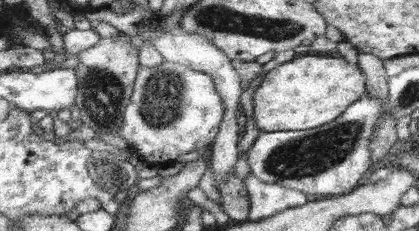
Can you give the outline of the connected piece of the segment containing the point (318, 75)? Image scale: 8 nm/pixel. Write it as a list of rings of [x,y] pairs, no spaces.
[[[301,54],[296,55],[291,61],[287,61],[274,69],[271,69],[265,78],[261,81],[260,85],[254,92],[254,121],[256,126],[260,131],[267,132],[279,132],[279,131],[291,131],[291,130],[308,130],[309,128],[319,128],[324,124],[332,123],[335,119],[339,118],[345,110],[351,106],[351,104],[356,103],[367,90],[368,80],[365,72],[359,68],[358,64],[350,64],[343,57],[332,57],[326,54],[323,55],[308,55]]]

